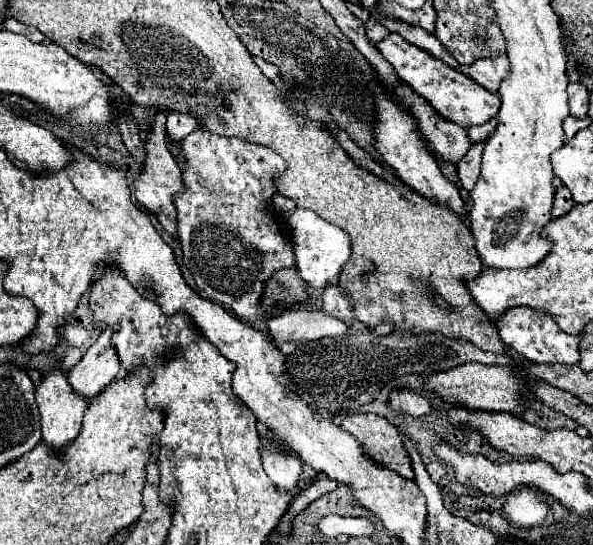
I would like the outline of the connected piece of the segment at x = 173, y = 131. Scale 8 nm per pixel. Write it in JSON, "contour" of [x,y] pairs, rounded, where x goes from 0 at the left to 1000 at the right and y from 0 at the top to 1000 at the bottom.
{"contour":[[[285,204],[282,207],[282,251],[288,251],[288,259],[302,259],[309,251],[315,251],[319,244],[332,240],[339,229],[329,215],[315,211],[315,207],[298,207],[298,204]]]}

